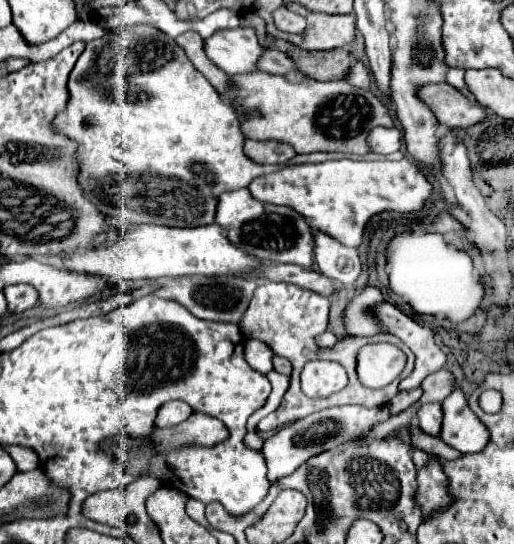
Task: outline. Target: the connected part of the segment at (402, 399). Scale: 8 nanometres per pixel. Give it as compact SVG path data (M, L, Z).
M421 387L413 389L413 391L399 391L399 393L391 399L391 403L389 403L391 415L399 415L401 411L413 407L413 405L421 399L421 395L423 395L423 389L421 389Z

